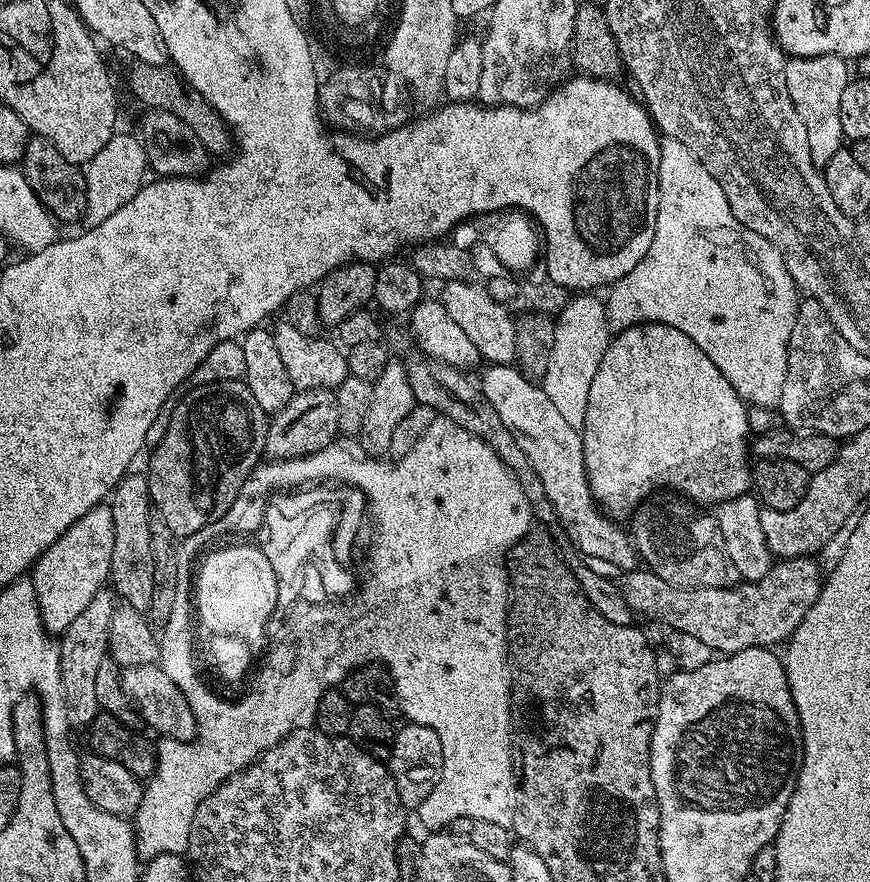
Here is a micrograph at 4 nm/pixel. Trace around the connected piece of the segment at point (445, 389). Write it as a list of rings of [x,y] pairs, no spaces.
[[[416,354],[412,361],[407,361],[406,367],[410,388],[417,404],[430,406],[436,411],[437,417],[446,418],[450,422],[462,426],[462,430],[470,430],[474,436],[482,438],[482,442],[486,442],[486,446],[493,448],[498,454],[498,458],[502,458],[502,462],[506,462],[506,466],[514,474],[514,478],[518,478],[518,486],[522,486],[522,494],[526,494],[526,502],[531,515],[548,529],[557,548],[562,550],[563,558],[568,563],[568,569],[576,575],[576,581],[582,586],[582,594],[586,594],[586,598],[590,598],[590,606],[594,606],[594,610],[598,610],[598,614],[602,614],[602,618],[606,618],[606,622],[614,622],[618,626],[632,624],[634,613],[630,610],[626,598],[622,598],[619,583],[611,576],[594,574],[594,570],[590,570],[590,566],[586,566],[578,549],[569,544],[566,530],[562,526],[554,506],[550,506],[550,498],[546,498],[546,489],[542,486],[542,481],[538,479],[538,470],[534,470],[534,466],[530,466],[530,458],[526,458],[522,446],[518,446],[518,442],[514,442],[514,434],[510,434],[510,430],[506,430],[502,418],[498,418],[494,406],[490,406],[488,399],[480,393],[479,387],[473,381],[471,384],[464,377],[467,375],[461,369],[447,364],[446,361],[436,360],[434,357]]]

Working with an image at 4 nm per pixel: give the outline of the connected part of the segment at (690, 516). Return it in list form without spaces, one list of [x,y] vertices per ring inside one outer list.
[[[661,490],[642,501],[630,517],[630,535],[639,559],[649,572],[674,586],[733,588],[741,583],[741,578],[738,566],[734,566],[726,550],[726,542],[722,542],[722,530],[716,525],[716,517],[699,516],[695,511],[699,512],[671,490]]]

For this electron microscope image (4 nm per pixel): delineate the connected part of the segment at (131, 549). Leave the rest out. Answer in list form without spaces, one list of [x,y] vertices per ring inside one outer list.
[[[125,475],[119,481],[110,494],[108,502],[111,513],[114,517],[114,549],[111,554],[111,574],[109,581],[113,591],[130,606],[147,606],[153,597],[154,588],[154,562],[153,547],[150,544],[152,537],[152,507],[149,498],[148,480],[145,475]]]

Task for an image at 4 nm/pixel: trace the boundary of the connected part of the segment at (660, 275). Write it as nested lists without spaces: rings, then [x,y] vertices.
[[[664,136],[660,140],[660,161],[656,177],[658,178],[658,222],[654,230],[654,242],[650,242],[650,250],[646,250],[642,262],[638,262],[638,266],[634,266],[630,274],[626,274],[607,289],[604,309],[609,329],[617,333],[631,328],[633,324],[674,326],[674,330],[682,330],[682,334],[693,340],[708,355],[710,362],[718,366],[722,374],[726,374],[726,380],[730,382],[730,386],[734,386],[734,390],[738,390],[745,404],[755,406],[757,409],[775,409],[782,398],[782,382],[786,382],[790,330],[794,330],[794,318],[801,302],[797,286],[786,270],[786,262],[782,262],[782,254],[778,254],[778,250],[766,237],[762,234],[754,234],[754,230],[742,226],[742,222],[734,218],[734,210],[730,210],[730,202],[726,202],[726,194],[722,194],[722,186],[718,186],[714,174],[710,174],[710,170],[706,170],[706,166],[698,162],[696,155],[685,144],[678,142],[678,138]]]

